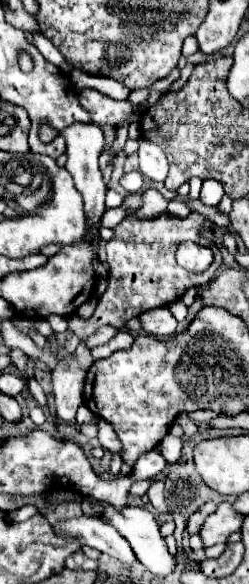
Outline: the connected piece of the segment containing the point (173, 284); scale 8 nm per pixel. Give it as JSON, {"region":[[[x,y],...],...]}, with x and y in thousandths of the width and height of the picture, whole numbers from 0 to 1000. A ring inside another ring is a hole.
{"region":[[[643,366],[602,377],[570,377],[546,370],[498,373],[466,390],[458,390],[458,411],[426,414],[426,449],[434,449],[434,497],[402,507],[386,534],[353,545],[329,548],[321,541],[281,541],[273,545],[273,562],[329,582],[321,592],[305,596],[305,620],[329,630],[369,627],[369,610],[361,599],[337,592],[337,582],[378,572],[402,558],[434,555],[458,562],[498,562],[498,555],[578,534],[578,527],[627,527],[627,524],[675,524],[683,517],[715,514],[755,493],[771,490],[819,490],[835,479],[851,479],[892,452],[892,432],[876,421],[851,414],[819,411],[803,404],[803,390],[827,387],[843,390],[851,384],[811,370],[811,366],[771,366],[763,373],[707,373],[691,366]],[[739,411],[795,414],[811,421],[835,421],[859,432],[859,449],[851,455],[811,466],[811,469],[771,469],[715,455],[699,435],[707,421]]]}

